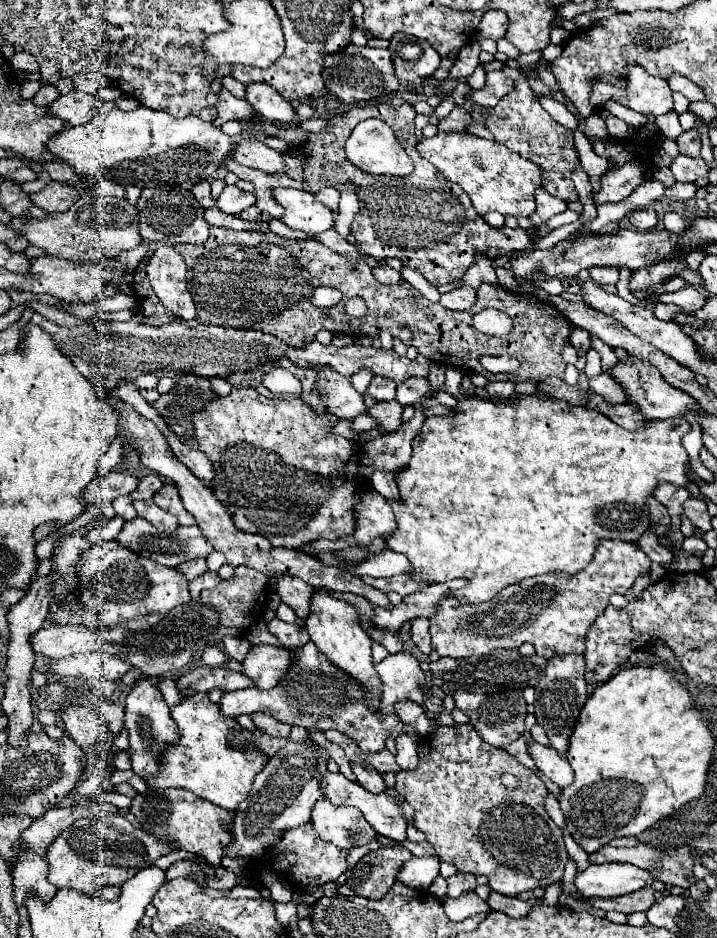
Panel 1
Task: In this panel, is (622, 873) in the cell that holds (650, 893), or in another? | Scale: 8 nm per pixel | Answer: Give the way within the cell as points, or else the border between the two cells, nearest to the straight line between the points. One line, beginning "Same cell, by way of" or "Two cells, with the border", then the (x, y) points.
Two cells, with the border (588, 901), (591, 899), (622, 897), (649, 885), (653, 886), (657, 891)

